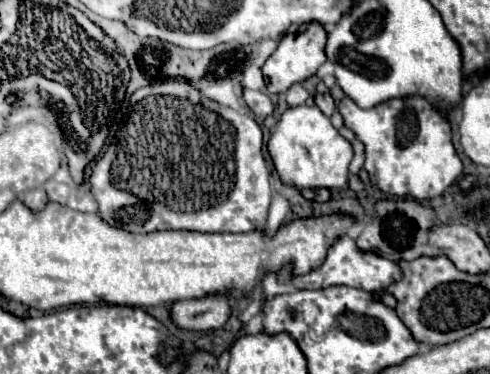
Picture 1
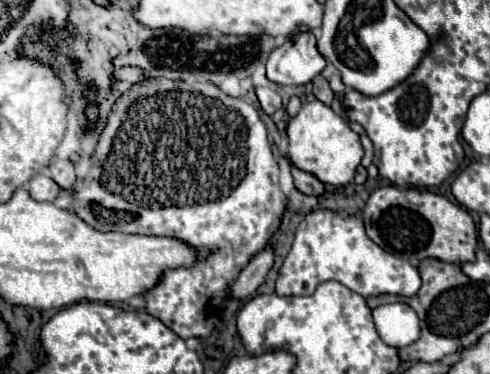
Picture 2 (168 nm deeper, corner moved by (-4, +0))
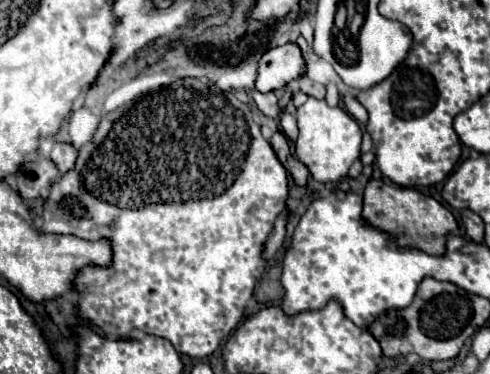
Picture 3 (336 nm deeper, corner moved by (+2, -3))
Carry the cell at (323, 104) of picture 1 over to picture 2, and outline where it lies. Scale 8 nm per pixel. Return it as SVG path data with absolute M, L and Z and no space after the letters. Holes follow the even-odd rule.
M318 75L318 77L312 79L312 85L314 85L314 95L316 95L316 99L322 101L322 103L326 103L326 105L330 105L332 99L334 99L334 93L332 93L328 81L326 81L322 75Z

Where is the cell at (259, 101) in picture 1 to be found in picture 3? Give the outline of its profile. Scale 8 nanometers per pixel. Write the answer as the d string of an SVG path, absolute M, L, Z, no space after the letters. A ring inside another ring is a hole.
M254 90L254 92L252 92L252 98L254 98L254 102L256 102L256 106L258 106L258 110L260 110L262 114L272 116L272 118L278 116L278 98L274 96L274 92L262 94L262 92Z

